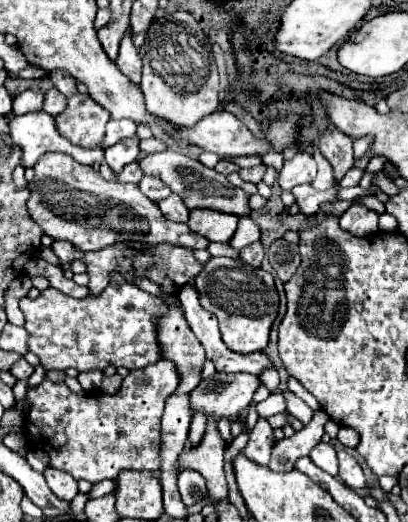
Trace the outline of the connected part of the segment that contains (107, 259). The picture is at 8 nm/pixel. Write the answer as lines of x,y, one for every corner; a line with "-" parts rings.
54,241
52,243
52,251
60,259
60,263
70,263
74,259
82,259
88,265
88,275
90,275
88,289
90,289
92,295
98,295
98,293
102,293
102,289
106,289
108,277
110,277
112,271
122,273
126,279
128,277
146,277
146,279
150,279
154,283
160,283
166,291
178,293
182,289
182,285
194,283
194,277
202,269
202,265
194,259
190,249
170,247
168,243
166,245
158,245
156,251
148,251
148,247
142,245
142,243
118,243
114,247
106,247
102,251
90,253
90,255
78,255
78,251
74,251
74,247
70,247
70,243

